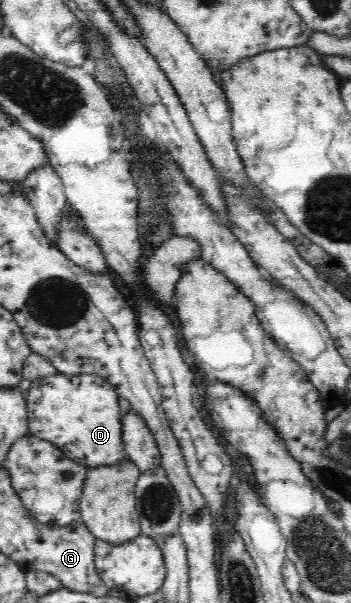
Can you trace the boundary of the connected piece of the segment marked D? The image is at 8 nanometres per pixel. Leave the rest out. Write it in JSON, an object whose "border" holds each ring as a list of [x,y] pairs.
{"border":[[[57,372],[34,379],[27,391],[28,433],[54,443],[69,459],[87,467],[113,465],[128,458],[122,438],[118,393],[104,377]]]}

